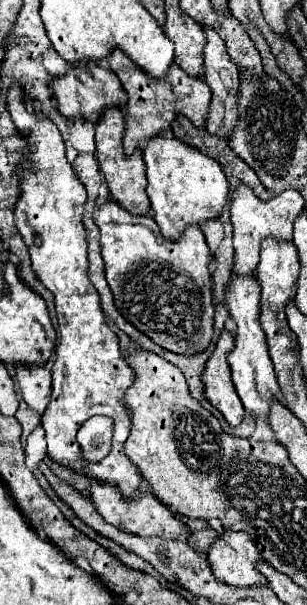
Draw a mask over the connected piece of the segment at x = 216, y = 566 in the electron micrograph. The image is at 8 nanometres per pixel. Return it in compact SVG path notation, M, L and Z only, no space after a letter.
M225 531L207 549L211 569L217 579L229 585L267 585L255 563L261 555L245 531Z

